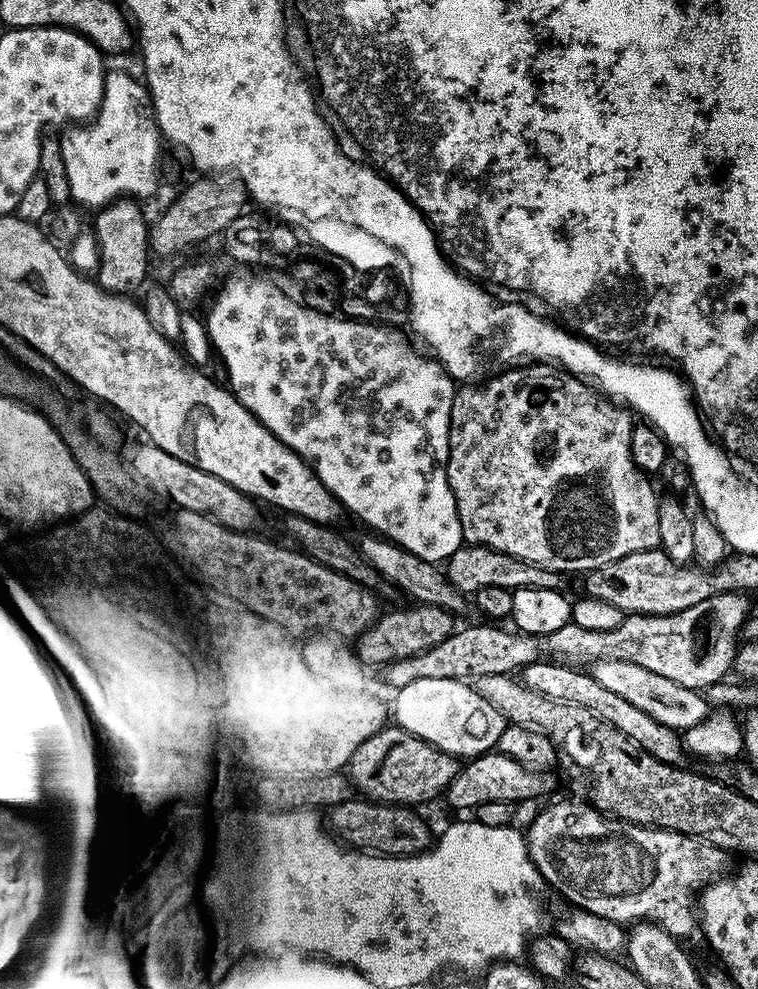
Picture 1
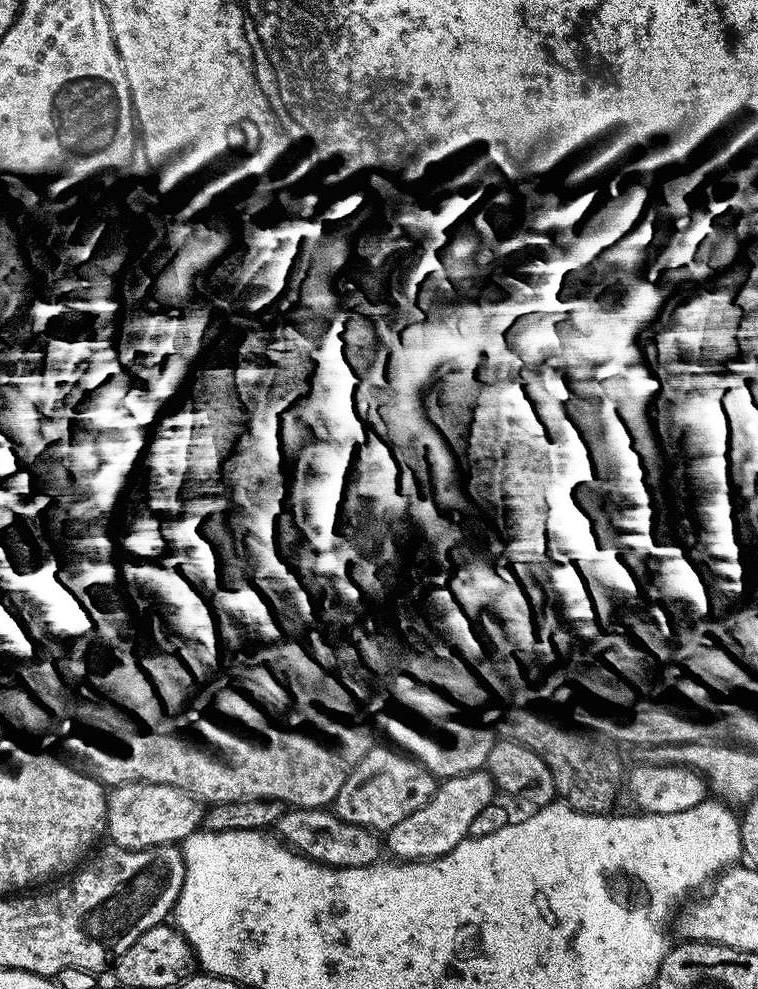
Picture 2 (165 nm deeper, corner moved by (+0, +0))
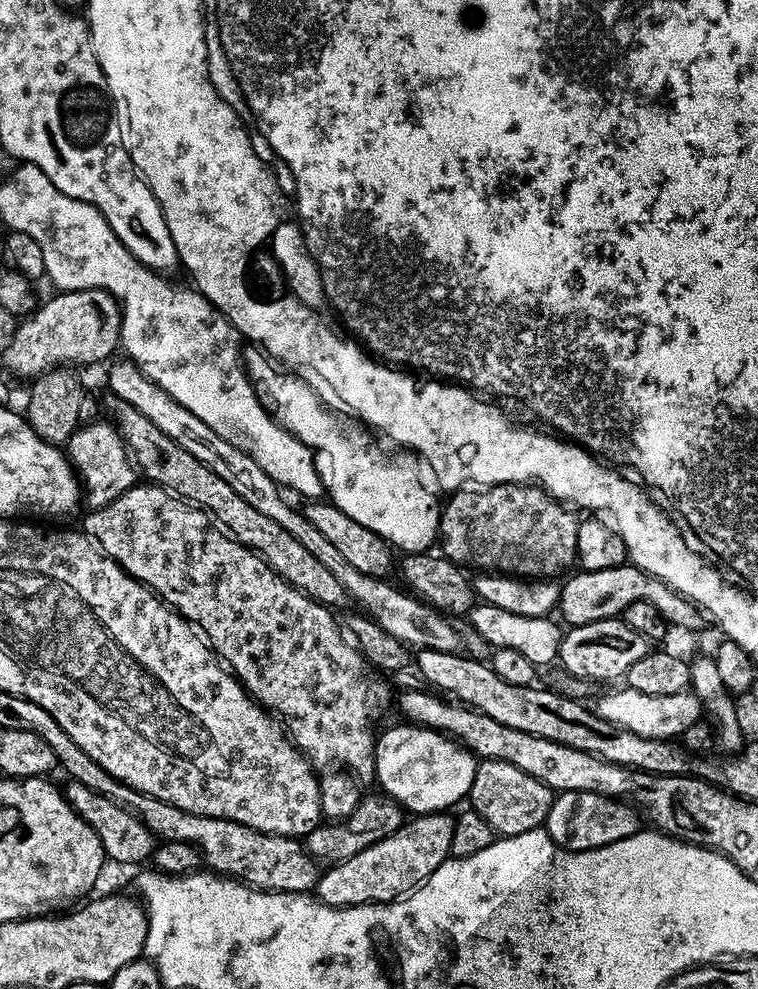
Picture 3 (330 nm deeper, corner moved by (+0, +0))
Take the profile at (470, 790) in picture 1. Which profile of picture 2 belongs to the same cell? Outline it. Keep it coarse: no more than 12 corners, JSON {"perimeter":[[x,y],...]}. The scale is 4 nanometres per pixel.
{"perimeter":[[486,770],[441,779],[386,833],[400,862],[445,856],[497,795]]}

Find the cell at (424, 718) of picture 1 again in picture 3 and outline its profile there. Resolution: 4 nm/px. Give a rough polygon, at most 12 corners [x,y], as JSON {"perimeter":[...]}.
{"perimeter":[[399,722],[379,733],[376,779],[412,814],[467,797],[477,757]]}

